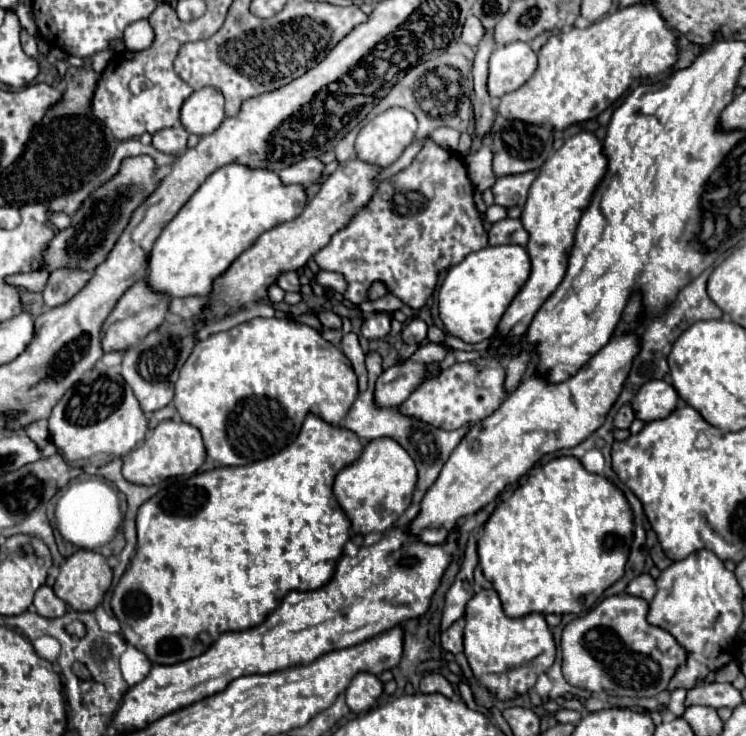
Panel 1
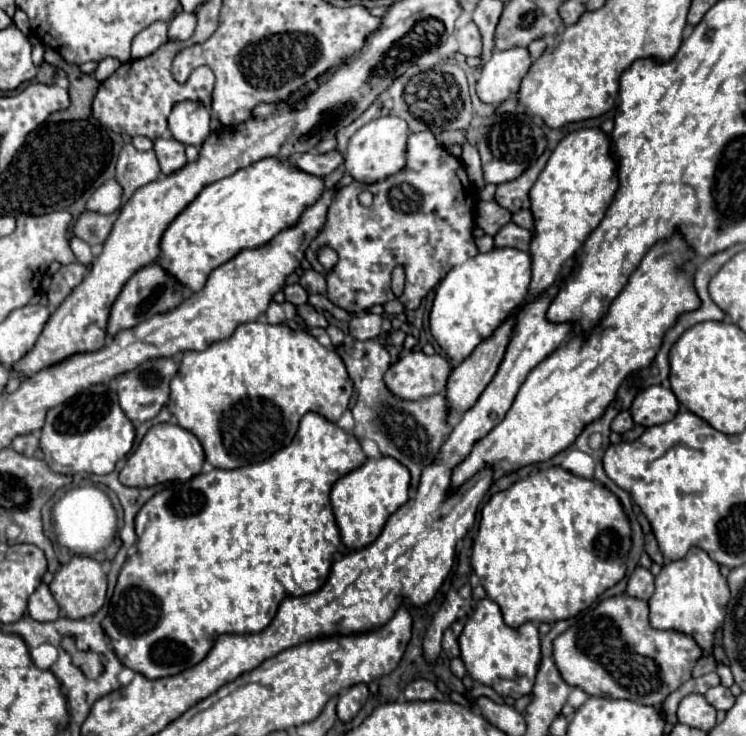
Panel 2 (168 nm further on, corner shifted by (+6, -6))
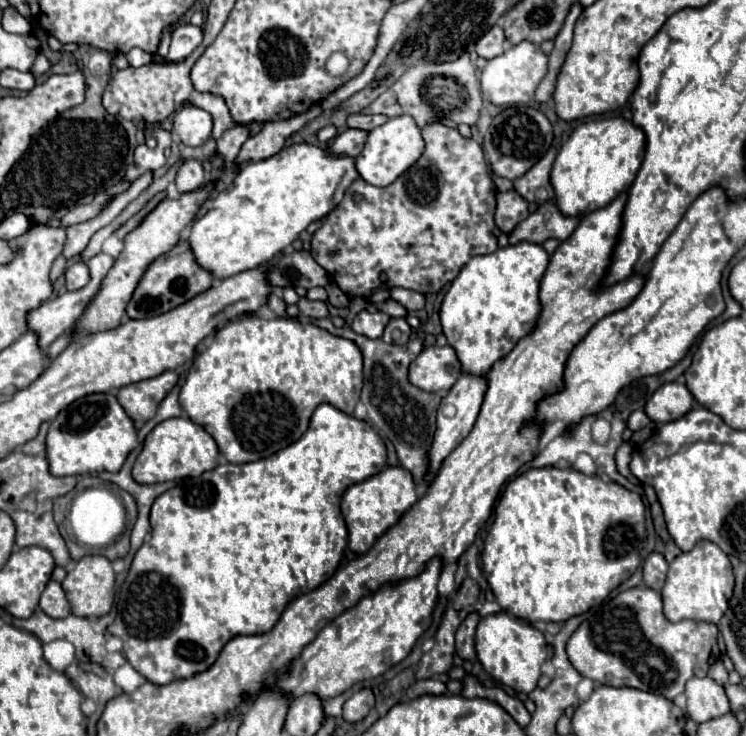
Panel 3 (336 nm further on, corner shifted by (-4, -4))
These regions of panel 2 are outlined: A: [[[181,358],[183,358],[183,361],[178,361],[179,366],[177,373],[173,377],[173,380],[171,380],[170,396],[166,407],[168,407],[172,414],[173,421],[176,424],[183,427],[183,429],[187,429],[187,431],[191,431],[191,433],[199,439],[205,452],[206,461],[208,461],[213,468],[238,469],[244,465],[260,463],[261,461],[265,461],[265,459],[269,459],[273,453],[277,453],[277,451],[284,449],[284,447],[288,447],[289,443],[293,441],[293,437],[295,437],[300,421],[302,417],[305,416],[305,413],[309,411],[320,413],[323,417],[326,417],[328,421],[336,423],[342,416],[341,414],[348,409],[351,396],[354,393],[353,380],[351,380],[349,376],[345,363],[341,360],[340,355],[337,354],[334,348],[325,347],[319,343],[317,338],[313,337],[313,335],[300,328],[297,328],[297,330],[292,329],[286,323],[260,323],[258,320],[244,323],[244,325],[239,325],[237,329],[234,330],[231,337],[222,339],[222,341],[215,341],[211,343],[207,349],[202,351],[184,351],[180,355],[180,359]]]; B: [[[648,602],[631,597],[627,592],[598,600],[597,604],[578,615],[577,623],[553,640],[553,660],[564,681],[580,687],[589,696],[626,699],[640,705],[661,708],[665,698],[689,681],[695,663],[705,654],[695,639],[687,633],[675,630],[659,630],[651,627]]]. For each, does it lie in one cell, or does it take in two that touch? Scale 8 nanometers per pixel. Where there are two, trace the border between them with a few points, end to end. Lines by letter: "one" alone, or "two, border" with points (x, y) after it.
A: one
B: one

